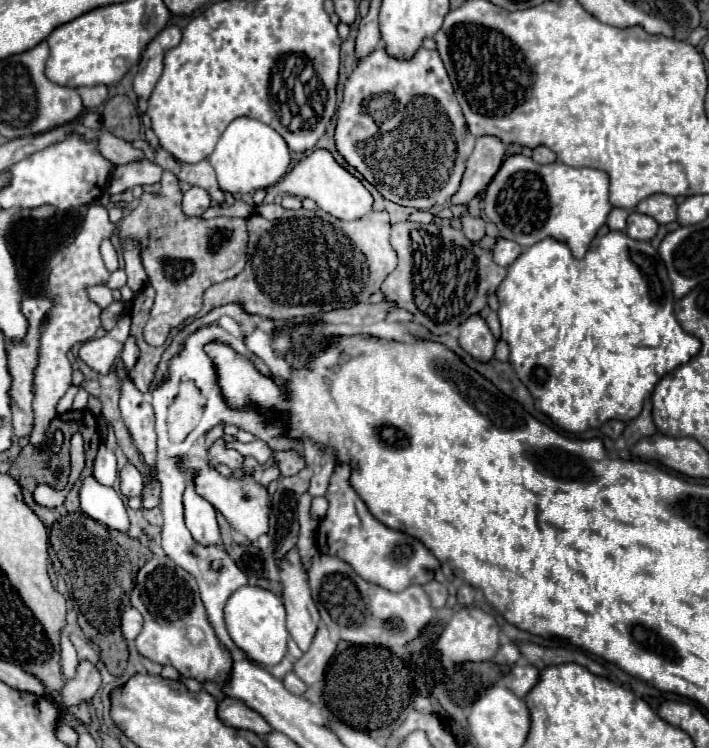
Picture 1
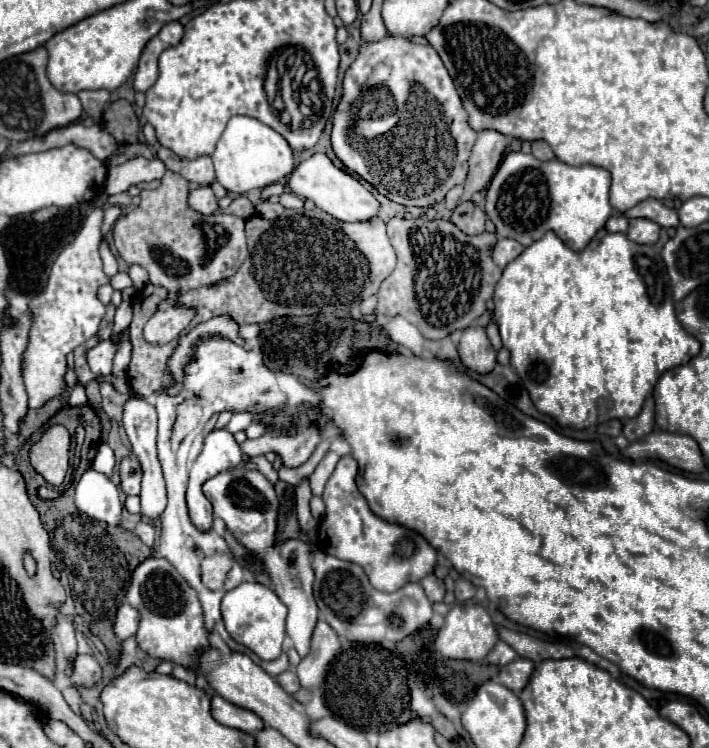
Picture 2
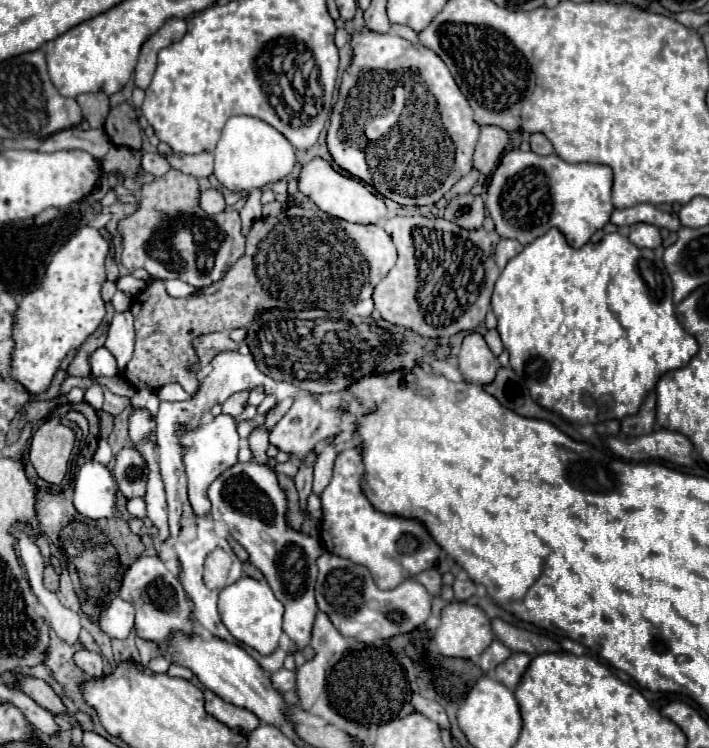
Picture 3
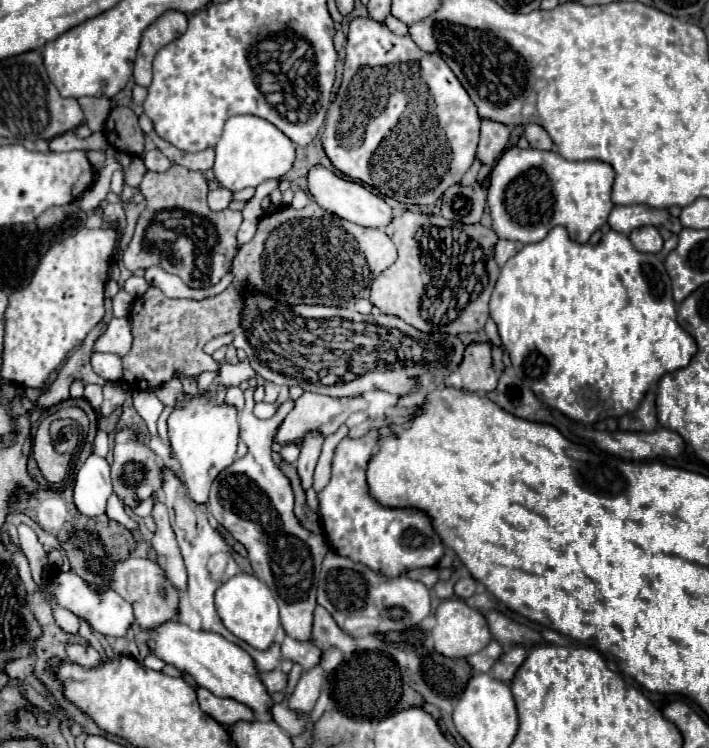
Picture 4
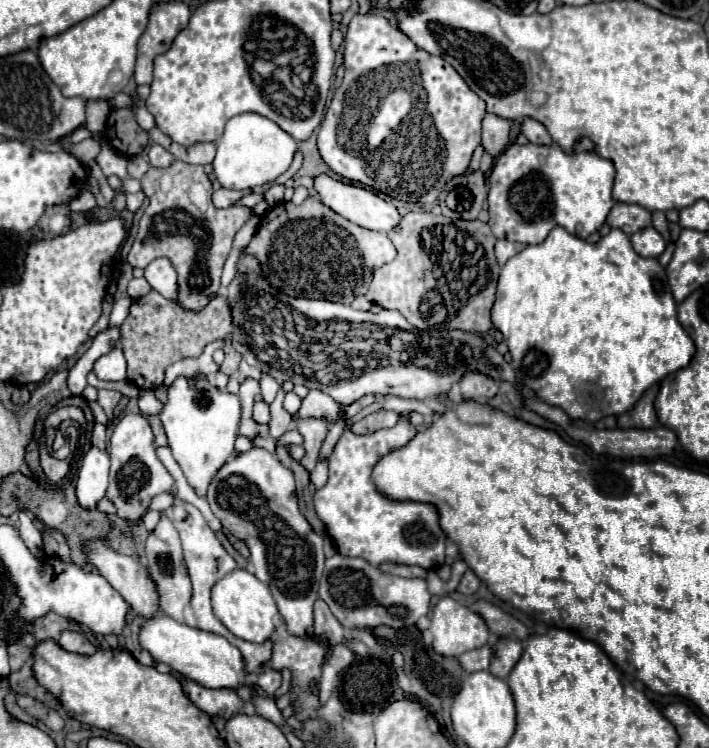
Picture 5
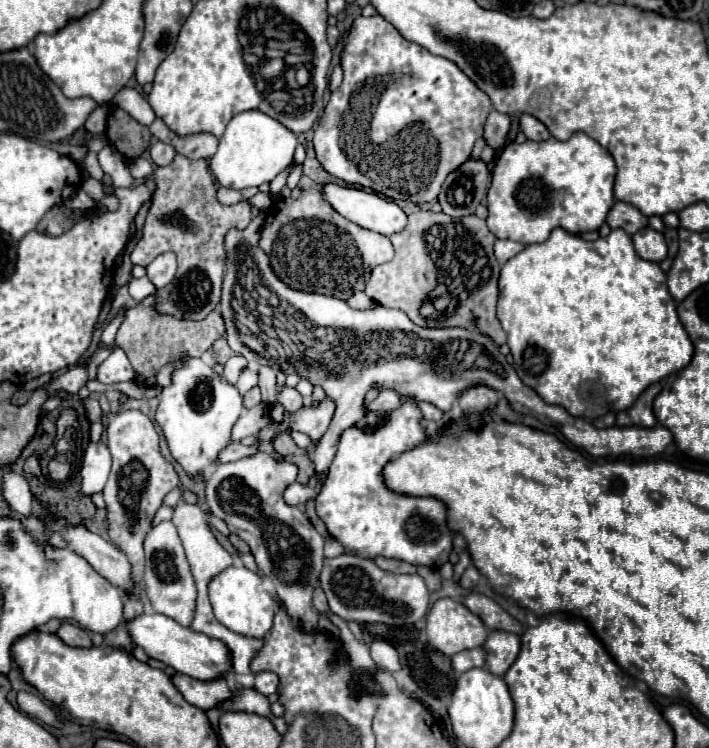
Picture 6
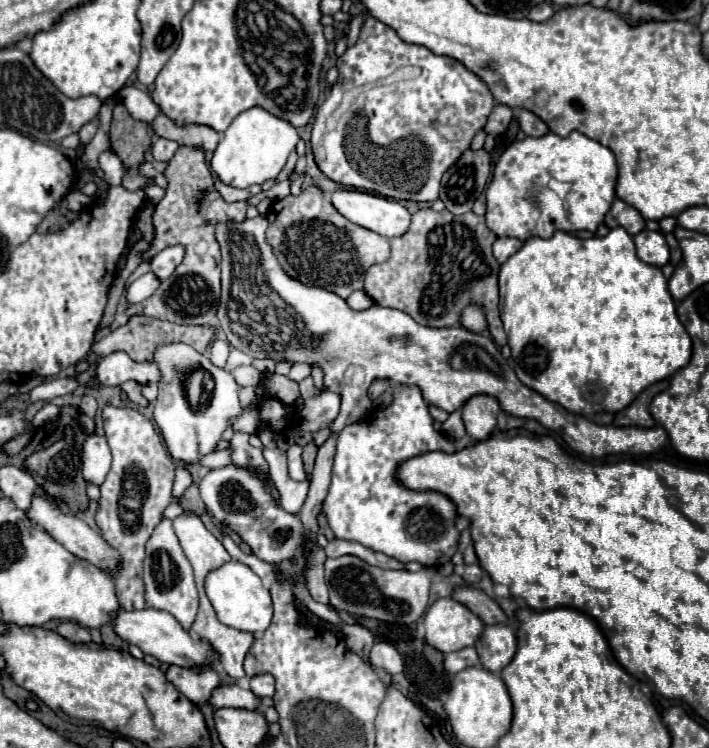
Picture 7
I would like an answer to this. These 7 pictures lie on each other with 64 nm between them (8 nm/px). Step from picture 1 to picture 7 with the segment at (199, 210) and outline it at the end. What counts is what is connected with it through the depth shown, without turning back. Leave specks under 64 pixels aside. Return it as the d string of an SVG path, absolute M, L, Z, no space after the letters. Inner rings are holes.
M216 178L216 190L222 194L222 198L226 202L238 202L238 200L248 200L252 194L258 194L260 192L260 186L250 186L250 188L234 188L234 186L228 186L224 184L220 178Z

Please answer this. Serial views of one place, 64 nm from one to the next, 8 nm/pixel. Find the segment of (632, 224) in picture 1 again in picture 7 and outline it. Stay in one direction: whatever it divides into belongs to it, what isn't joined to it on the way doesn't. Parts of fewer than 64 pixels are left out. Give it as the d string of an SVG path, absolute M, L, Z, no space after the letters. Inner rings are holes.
M644 230L634 236L638 258L650 266L664 266L670 260L670 248L660 232Z

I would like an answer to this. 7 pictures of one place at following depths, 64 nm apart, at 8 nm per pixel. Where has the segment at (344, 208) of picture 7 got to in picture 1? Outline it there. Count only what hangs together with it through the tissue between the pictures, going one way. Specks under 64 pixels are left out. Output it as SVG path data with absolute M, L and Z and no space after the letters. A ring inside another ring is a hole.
M314 150L310 156L300 160L280 182L280 194L292 194L298 198L312 198L318 208L336 216L338 220L358 220L372 212L374 198L364 188L364 184L354 178L348 170L344 170L328 150Z

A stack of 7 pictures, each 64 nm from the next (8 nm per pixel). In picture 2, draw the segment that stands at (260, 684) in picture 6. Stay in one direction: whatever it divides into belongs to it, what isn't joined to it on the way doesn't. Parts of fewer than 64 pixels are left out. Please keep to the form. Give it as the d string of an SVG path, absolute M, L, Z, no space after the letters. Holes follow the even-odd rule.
M284 670L282 674L276 676L276 682L288 692L288 694L294 694L300 690L300 682L298 682L298 676L294 670Z

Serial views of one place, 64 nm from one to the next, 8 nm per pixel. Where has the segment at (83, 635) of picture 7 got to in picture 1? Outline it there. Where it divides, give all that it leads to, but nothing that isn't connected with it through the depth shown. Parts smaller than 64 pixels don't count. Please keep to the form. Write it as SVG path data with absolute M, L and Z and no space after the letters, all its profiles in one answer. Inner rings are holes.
M82 660L76 668L76 676L72 680L68 680L66 686L62 688L62 698L64 698L66 708L76 706L84 700L92 700L94 694L98 692L98 688L100 688L98 668L92 662Z

